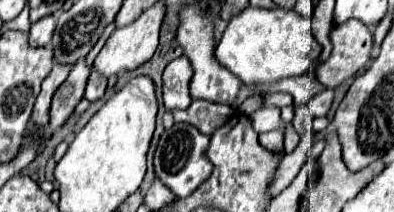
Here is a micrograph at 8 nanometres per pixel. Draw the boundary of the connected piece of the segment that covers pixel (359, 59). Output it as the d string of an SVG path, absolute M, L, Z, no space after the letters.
M345 21L345 25L337 25L331 29L331 43L333 43L333 49L331 49L329 59L323 61L313 71L313 75L323 87L335 89L341 81L355 77L367 65L369 51L373 47L373 31L367 25L361 25L361 21Z

